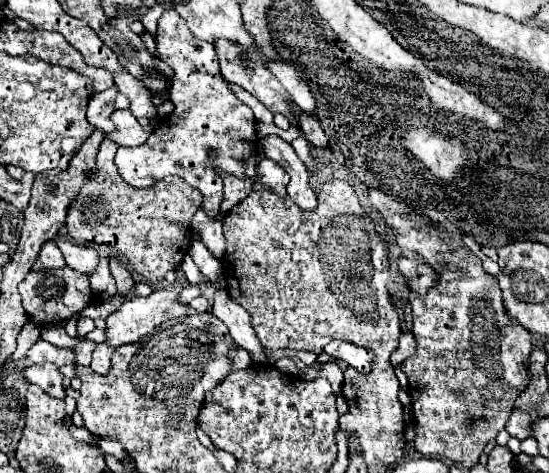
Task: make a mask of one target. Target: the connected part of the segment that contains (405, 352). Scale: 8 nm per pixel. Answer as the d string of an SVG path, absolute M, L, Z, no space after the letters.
M402 333L400 335L400 345L392 355L390 355L390 363L392 367L398 367L410 355L416 352L416 340L412 333Z

